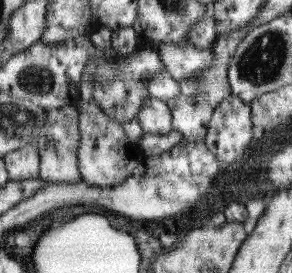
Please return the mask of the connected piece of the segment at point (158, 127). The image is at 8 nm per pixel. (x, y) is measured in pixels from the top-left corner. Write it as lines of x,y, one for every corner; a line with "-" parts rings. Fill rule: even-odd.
149,96
143,102
137,119
144,132
150,132
150,134
168,134
173,129
172,111
168,102
156,97

